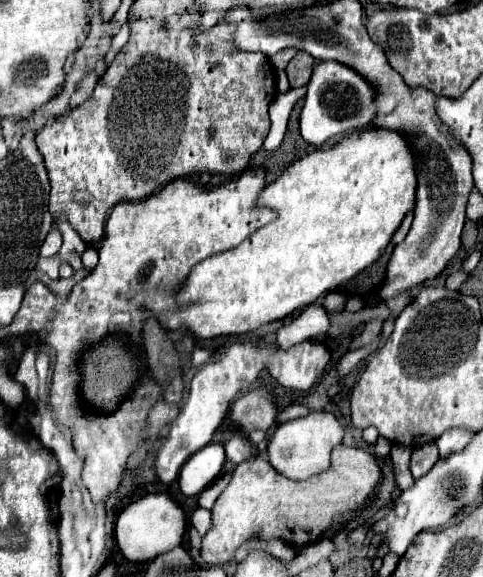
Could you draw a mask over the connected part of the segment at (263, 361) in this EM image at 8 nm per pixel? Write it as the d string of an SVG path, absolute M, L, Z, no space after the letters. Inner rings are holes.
M311 340L301 342L301 344L297 344L289 350L279 350L275 346L265 346L265 344L259 344L259 342L231 344L229 350L225 352L225 356L219 362L205 364L193 376L189 396L183 402L177 418L171 422L169 434L167 434L167 438L163 440L163 444L157 452L155 466L153 466L157 478L167 486L173 480L177 480L177 476L181 472L181 466L195 452L199 452L201 448L205 448L211 442L213 432L217 430L217 426L221 424L221 420L223 420L223 416L229 408L229 400L235 398L239 392L245 392L263 368L267 368L269 374L285 388L309 390L313 384L317 384L317 380L325 372L327 364L329 364L329 358L331 356L329 356L327 346L315 344Z

